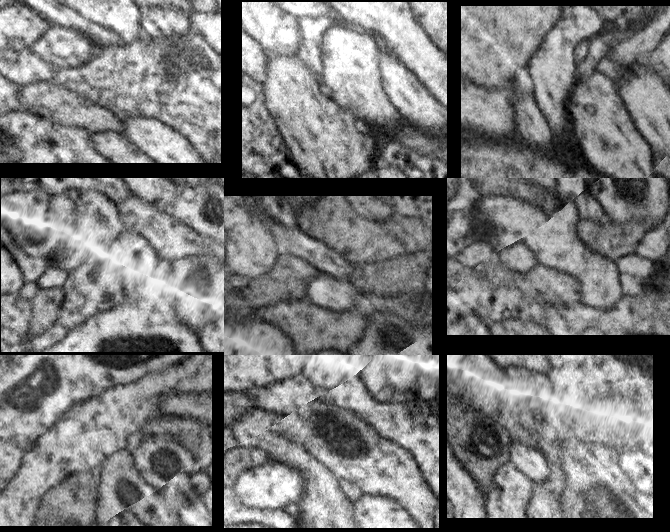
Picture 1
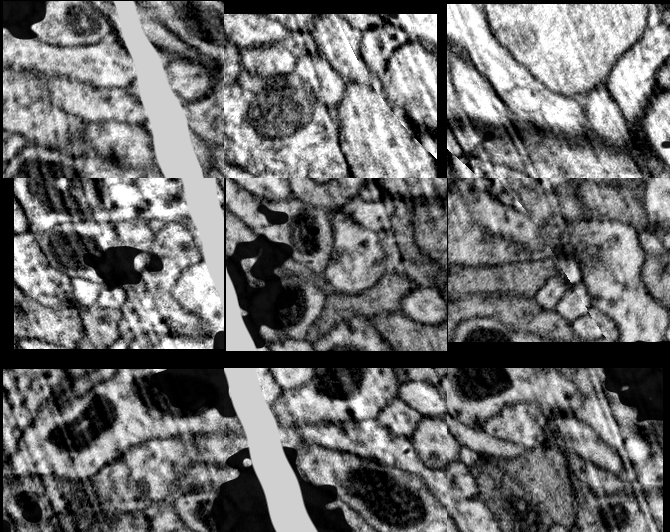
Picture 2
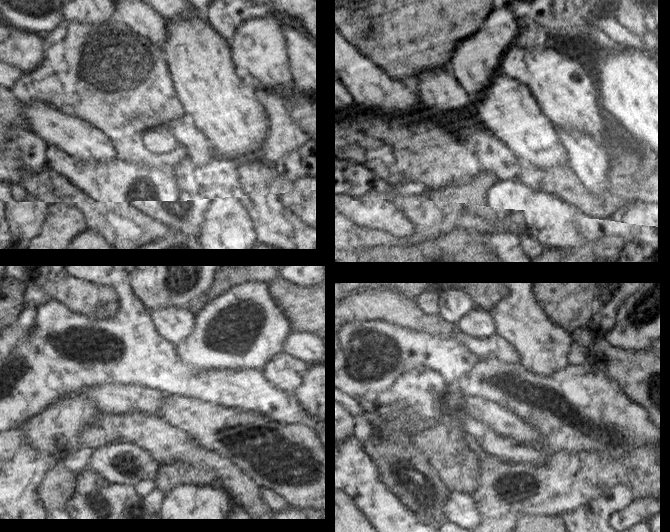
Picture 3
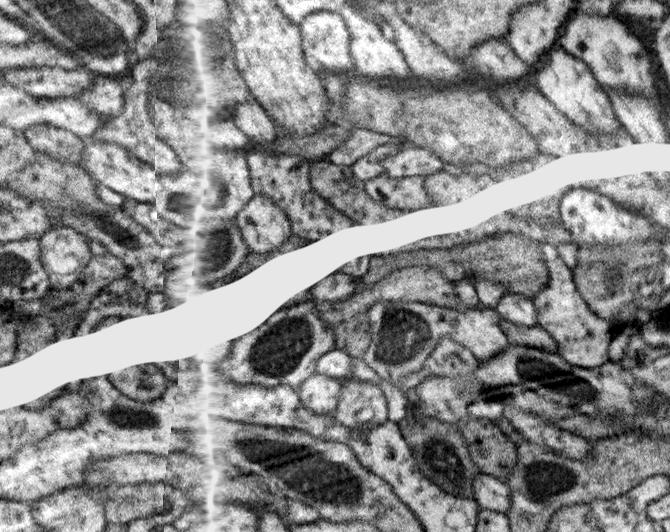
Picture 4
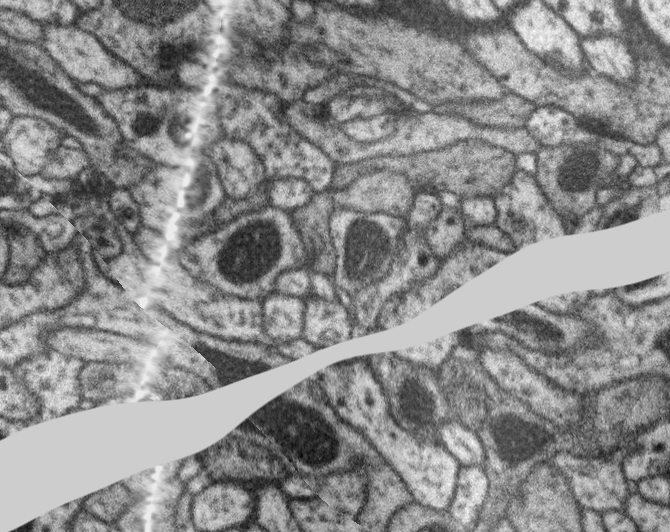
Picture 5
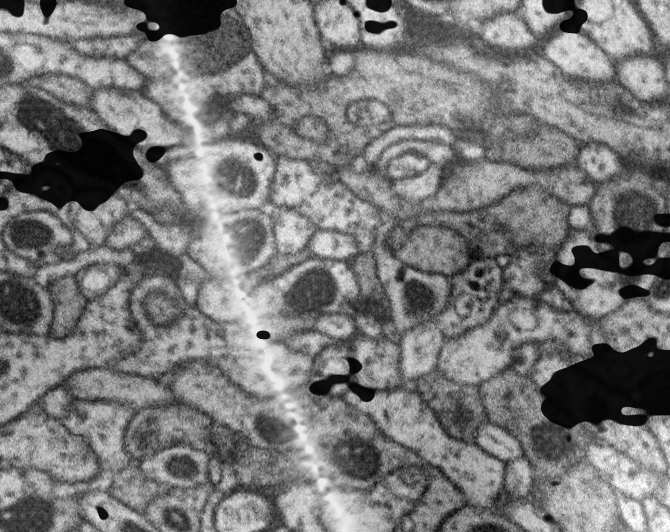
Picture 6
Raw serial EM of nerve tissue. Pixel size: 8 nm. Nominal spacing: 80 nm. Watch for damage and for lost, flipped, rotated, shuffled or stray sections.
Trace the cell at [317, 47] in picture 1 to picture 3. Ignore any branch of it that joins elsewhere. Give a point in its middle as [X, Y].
[226, 14]

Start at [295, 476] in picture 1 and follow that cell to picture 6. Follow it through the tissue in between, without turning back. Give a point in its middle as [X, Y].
[240, 516]

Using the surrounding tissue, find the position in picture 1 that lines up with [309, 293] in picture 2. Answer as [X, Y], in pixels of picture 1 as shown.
[223, 263]

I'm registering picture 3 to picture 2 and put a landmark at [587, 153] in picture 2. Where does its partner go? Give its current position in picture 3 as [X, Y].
[428, 147]

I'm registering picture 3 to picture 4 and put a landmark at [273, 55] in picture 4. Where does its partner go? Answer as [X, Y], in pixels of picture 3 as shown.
[205, 62]

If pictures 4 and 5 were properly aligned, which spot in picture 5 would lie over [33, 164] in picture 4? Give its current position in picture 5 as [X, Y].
[0, 52]

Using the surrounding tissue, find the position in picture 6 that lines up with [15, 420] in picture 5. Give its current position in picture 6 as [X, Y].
[66, 485]

